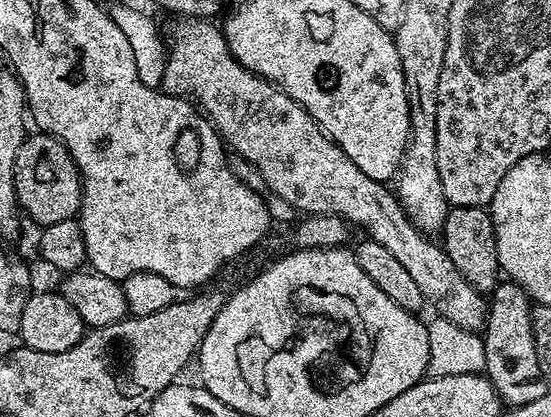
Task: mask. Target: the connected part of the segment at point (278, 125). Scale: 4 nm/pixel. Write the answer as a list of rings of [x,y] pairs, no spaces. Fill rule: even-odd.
[[[177,19],[174,21],[173,30],[170,31],[169,37],[167,36],[166,67],[160,88],[164,90],[164,92],[170,93],[173,97],[191,95],[192,100],[199,106],[200,112],[213,122],[213,128],[217,130],[217,133],[221,137],[221,140],[225,142],[226,146],[228,146],[232,152],[234,149],[239,156],[245,157],[246,163],[265,180],[266,187],[274,189],[272,192],[279,199],[291,203],[291,207],[294,211],[301,215],[333,213],[336,217],[344,217],[350,226],[356,227],[356,225],[358,225],[359,228],[366,229],[366,231],[369,232],[366,233],[368,240],[374,241],[375,243],[383,243],[383,247],[387,247],[387,251],[391,251],[391,255],[395,255],[395,260],[415,278],[415,284],[419,286],[419,291],[423,291],[426,302],[428,302],[430,306],[434,305],[434,307],[437,308],[437,310],[435,310],[436,316],[450,320],[451,323],[455,323],[457,327],[461,327],[465,331],[480,334],[482,330],[484,330],[485,320],[489,318],[489,301],[486,300],[482,294],[477,293],[475,287],[471,287],[471,283],[467,283],[467,279],[463,279],[463,275],[459,275],[459,271],[455,271],[455,263],[451,263],[451,259],[445,254],[444,248],[442,248],[438,242],[437,245],[433,242],[436,240],[434,240],[432,236],[422,233],[421,230],[409,222],[407,215],[403,211],[403,207],[397,201],[396,192],[394,192],[386,182],[371,179],[371,175],[359,171],[359,167],[355,167],[355,163],[351,163],[351,159],[347,159],[343,147],[339,147],[334,143],[333,138],[328,137],[322,129],[317,126],[313,116],[311,116],[302,105],[295,103],[295,99],[288,97],[278,85],[273,84],[273,82],[267,79],[263,79],[257,73],[252,73],[247,67],[243,67],[243,63],[239,63],[235,60],[227,47],[225,34],[220,24],[212,25],[214,22],[209,19]]]

